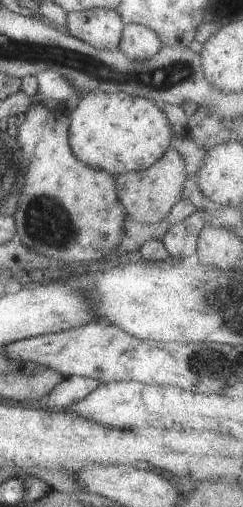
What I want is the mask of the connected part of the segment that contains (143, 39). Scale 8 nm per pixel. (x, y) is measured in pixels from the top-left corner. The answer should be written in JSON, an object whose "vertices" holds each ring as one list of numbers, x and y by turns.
{"vertices":[[126,24,122,31,121,49,128,52,135,61,145,61,153,57,162,47,156,32,141,24]]}

